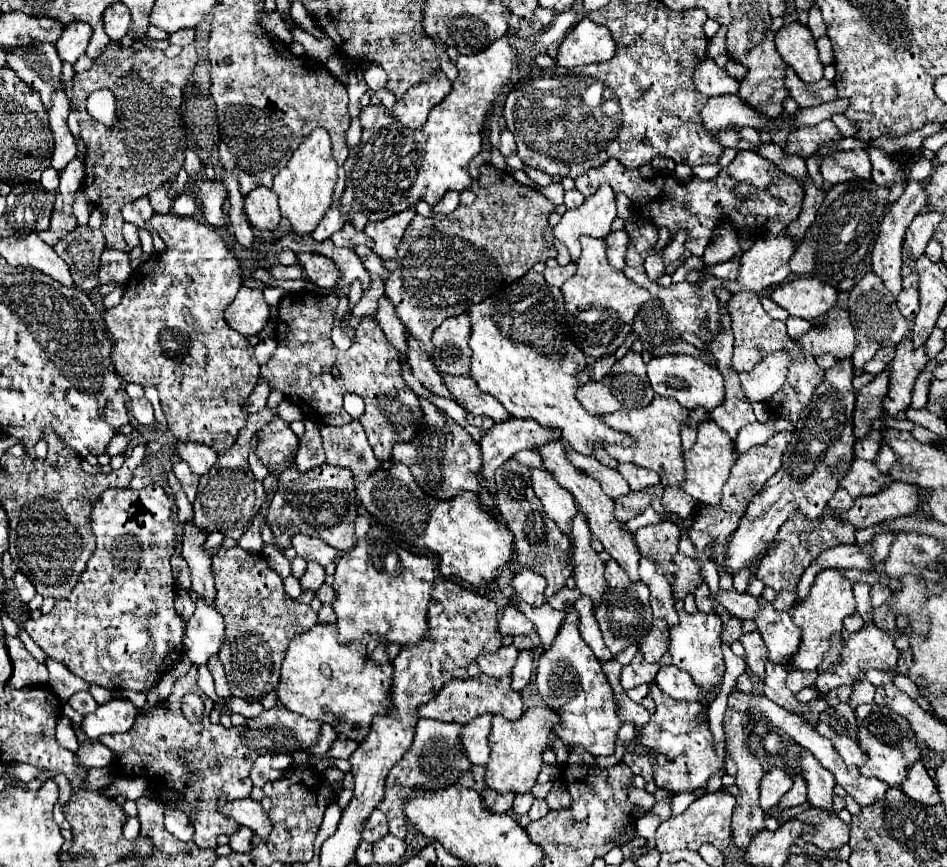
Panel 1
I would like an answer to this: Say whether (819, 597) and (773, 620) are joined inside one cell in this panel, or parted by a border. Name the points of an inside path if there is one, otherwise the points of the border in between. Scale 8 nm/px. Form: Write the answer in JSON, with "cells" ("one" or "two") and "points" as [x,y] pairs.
{"cells":"two","points":[[787,666],[801,644],[801,630],[793,621],[790,612]]}

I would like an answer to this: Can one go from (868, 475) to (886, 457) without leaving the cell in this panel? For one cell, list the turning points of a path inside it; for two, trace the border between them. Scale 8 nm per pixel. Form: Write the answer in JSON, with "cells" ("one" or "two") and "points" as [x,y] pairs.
{"cells":"two","points":[[873,462],[874,466],[877,466],[877,469],[882,473],[882,476],[885,478]]}

